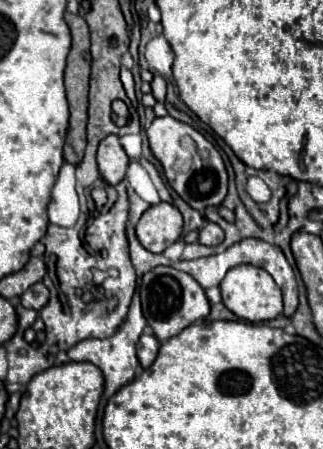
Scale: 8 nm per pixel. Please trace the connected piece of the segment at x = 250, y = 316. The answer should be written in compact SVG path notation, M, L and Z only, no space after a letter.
M239 264L235 268L231 268L225 278L221 280L221 296L223 296L223 304L239 318L247 320L247 322L265 322L265 320L273 320L283 312L283 298L281 298L281 288L275 284L275 280L271 278L269 272L265 272L263 268L251 266L251 264Z

